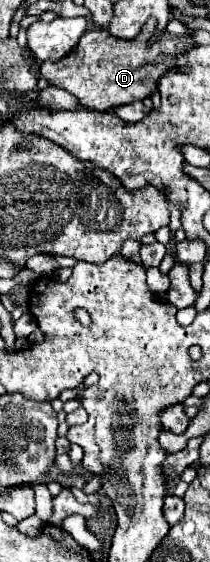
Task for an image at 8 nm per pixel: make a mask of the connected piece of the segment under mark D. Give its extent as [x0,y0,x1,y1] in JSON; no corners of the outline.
[40,20,192,110]

